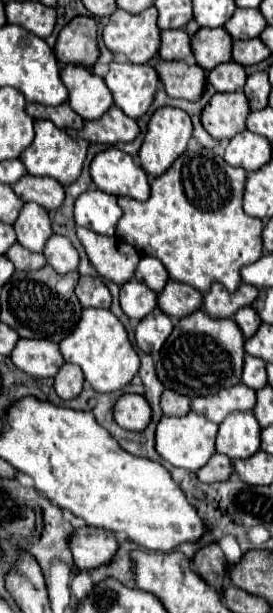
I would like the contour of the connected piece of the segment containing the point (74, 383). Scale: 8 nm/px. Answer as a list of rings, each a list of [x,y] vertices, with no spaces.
[[[63,364],[55,376],[53,388],[57,392],[59,398],[63,400],[71,400],[75,396],[79,396],[79,392],[83,390],[83,372],[81,368],[75,368],[71,364]]]

